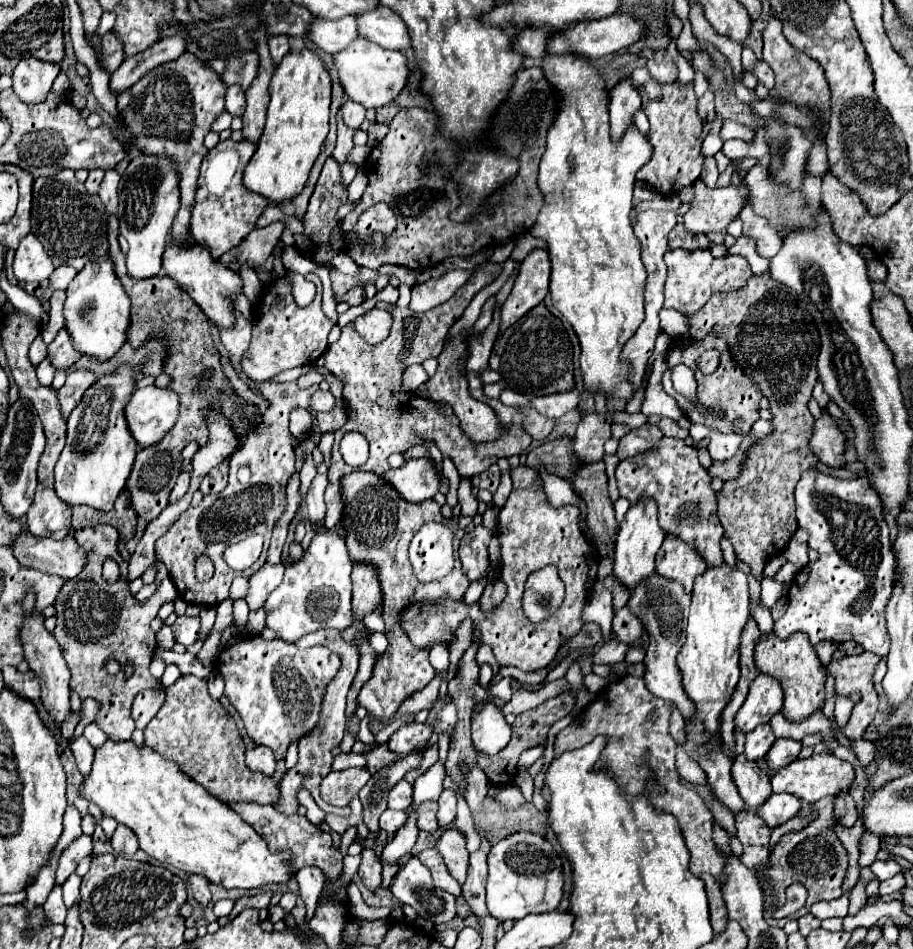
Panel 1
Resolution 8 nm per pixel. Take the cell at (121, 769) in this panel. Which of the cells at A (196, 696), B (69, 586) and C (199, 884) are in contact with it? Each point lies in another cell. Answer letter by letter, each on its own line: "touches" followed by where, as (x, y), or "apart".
A: touches (187, 774)
B: touches (119, 739)
C: touches (201, 875)

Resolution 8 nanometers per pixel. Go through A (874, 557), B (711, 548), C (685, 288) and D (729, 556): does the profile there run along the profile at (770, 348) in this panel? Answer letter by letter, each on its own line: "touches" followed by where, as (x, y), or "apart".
A: touches (794, 494)
B: touches (717, 515)
C: touches (722, 293)
D: touches (731, 545)

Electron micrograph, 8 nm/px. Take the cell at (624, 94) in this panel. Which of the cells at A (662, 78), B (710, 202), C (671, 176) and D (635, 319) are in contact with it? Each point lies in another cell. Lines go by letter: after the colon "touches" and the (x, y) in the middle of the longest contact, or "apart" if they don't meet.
A: apart
B: apart
C: touches (636, 90)
D: touches (609, 123)

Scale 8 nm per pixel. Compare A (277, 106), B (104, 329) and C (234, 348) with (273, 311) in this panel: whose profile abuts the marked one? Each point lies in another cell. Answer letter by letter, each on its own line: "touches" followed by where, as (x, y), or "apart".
A: apart
B: apart
C: touches (246, 351)

